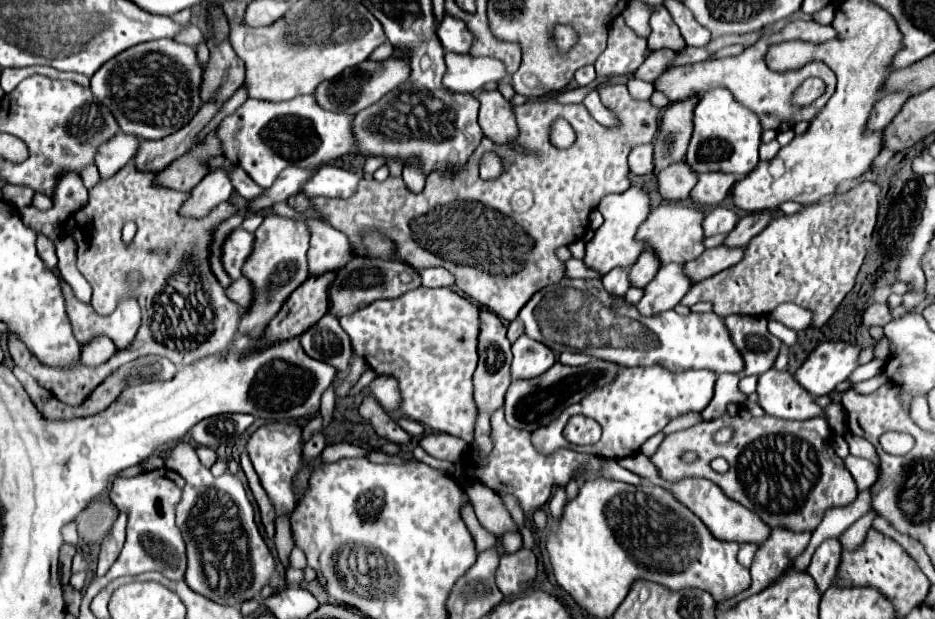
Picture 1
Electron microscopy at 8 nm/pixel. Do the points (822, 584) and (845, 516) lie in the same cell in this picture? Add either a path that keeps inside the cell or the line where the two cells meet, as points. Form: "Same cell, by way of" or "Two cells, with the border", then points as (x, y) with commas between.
Two cells, with the border (806, 571), (807, 566), (810, 564), (811, 558), (815, 553), (815, 550), (825, 540), (831, 538), (839, 539)

